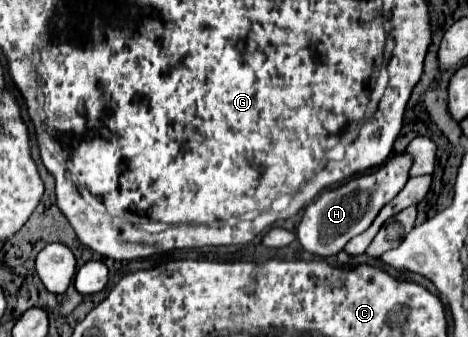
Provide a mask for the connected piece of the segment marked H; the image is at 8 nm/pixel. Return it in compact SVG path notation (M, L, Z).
M401 151L401 153L395 153L381 169L367 175L357 175L347 183L343 183L341 187L321 193L311 205L305 207L303 219L297 229L297 237L301 245L309 253L315 253L319 257L337 255L339 251L343 251L345 243L355 235L363 233L373 223L377 213L391 199L399 195L399 191L409 181L409 169L411 169L411 155L407 151Z

